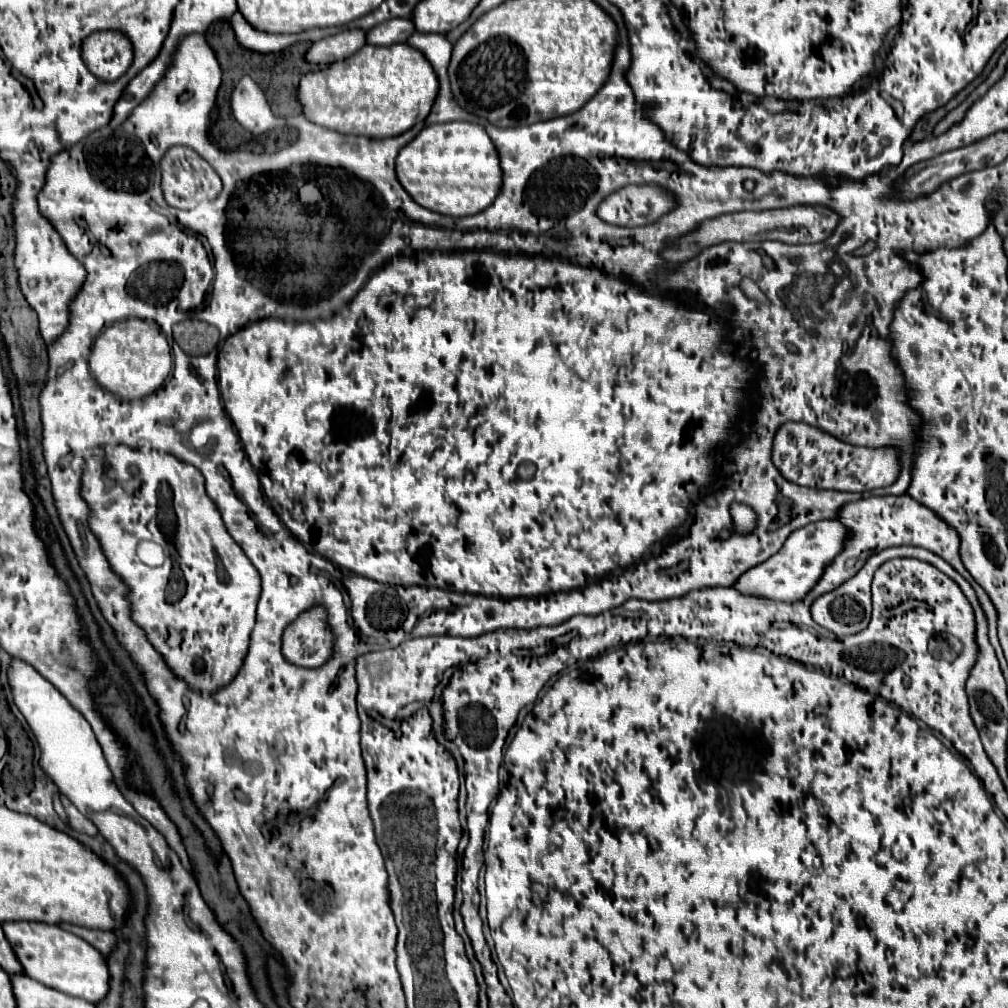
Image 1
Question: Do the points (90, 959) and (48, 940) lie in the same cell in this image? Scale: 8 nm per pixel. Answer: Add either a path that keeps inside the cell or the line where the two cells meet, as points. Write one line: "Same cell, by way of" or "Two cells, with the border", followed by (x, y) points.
Same cell, by way of (58, 961)

